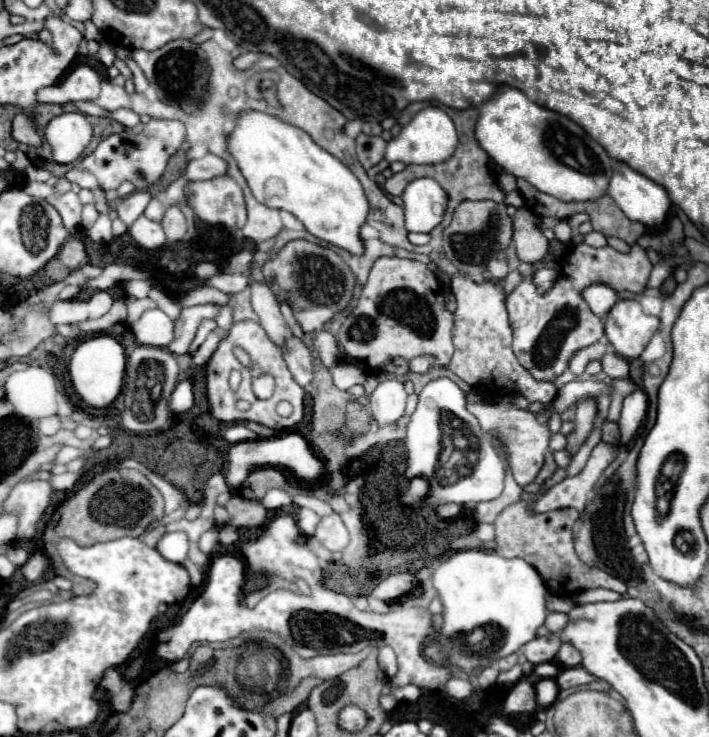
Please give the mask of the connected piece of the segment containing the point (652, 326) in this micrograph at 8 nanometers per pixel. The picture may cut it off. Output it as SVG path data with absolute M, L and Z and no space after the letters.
M619 300L605 318L605 336L615 354L627 362L641 356L647 342L657 334L659 318L645 314L639 300Z

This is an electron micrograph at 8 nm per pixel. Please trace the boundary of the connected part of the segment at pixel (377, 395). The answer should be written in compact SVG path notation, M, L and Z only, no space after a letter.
M389 378L377 384L377 388L371 394L371 414L377 424L391 426L405 414L407 404L407 392L401 380Z

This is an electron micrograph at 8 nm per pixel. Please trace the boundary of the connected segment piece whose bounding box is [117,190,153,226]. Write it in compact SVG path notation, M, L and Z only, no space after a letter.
M135 190L133 194L129 194L127 198L123 198L123 200L119 202L119 206L117 206L119 218L121 218L127 226L131 226L131 222L135 222L135 218L143 214L143 210L147 208L147 204L149 204L151 198L153 198L153 196L151 196L149 192L145 192L145 190Z

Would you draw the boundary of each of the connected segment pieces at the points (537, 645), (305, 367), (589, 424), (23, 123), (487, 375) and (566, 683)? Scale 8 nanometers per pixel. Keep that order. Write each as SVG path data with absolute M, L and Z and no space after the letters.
M547 634L545 638L533 638L531 642L525 644L525 656L531 664L543 664L543 662L551 662L555 660L557 652L561 646L561 636L555 634Z
M289 338L285 344L285 354L283 354L285 362L289 364L291 372L295 374L295 380L301 386L307 386L307 382L311 382L311 374L315 374L315 364L313 364L313 356L309 352L309 348L297 338Z
M587 398L577 402L577 414L575 414L575 430L573 434L567 436L567 450L575 454L581 444L589 438L591 430L595 428L595 418L597 418L597 400Z
M19 112L13 120L13 138L17 142L23 144L31 144L31 146L43 146L43 138L37 134L35 130L35 122L31 114L23 114Z
M467 274L451 276L451 288L457 298L455 310L455 354L451 364L447 366L469 386L487 388L491 392L511 392L521 390L529 402L539 402L541 406L549 404L557 388L551 382L535 380L517 360L511 350L511 322L507 314L507 294L503 288L503 280L483 280L473 282Z
M581 666L563 668L561 674L555 678L555 682L559 684L559 688L579 688L583 684L589 684L591 680L595 680L595 678L591 674L587 674Z

